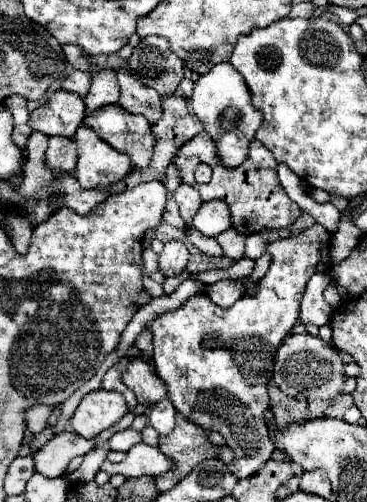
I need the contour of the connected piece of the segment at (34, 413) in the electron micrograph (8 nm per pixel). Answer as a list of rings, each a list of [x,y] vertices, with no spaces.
[[[32,406],[26,410],[24,418],[26,418],[26,430],[32,432],[32,434],[40,434],[46,426],[48,426],[48,416],[52,414],[54,408],[60,408],[60,406]]]

